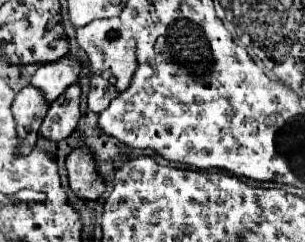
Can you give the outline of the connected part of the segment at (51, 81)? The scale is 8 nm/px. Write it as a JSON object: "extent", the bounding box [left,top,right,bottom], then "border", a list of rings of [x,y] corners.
{"extent":[31,57,83,101],"border":[[[61,57],[51,63],[43,63],[31,79],[31,85],[41,89],[47,101],[55,101],[69,85],[73,85],[81,73],[83,63],[75,57]]]}

